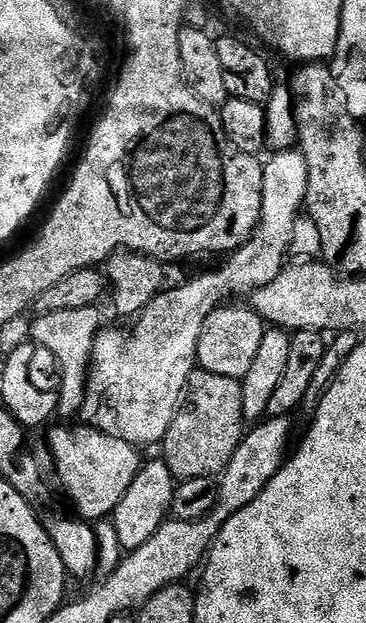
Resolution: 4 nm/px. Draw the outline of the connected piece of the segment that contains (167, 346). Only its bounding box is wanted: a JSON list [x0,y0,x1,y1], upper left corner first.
[83,150,307,448]

